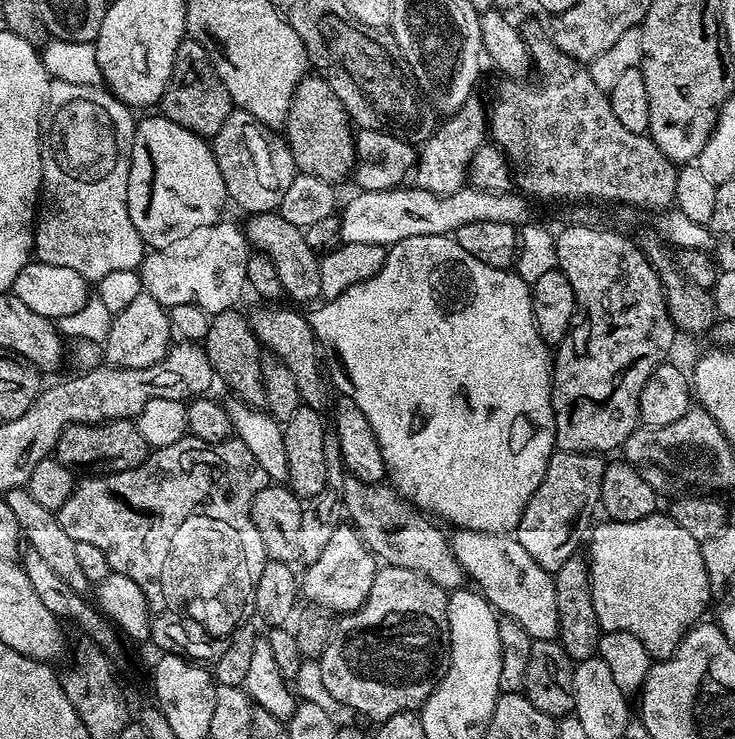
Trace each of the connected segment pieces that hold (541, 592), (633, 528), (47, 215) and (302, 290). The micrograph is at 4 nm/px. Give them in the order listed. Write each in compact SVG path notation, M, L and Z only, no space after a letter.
M456 528L450 536L452 553L460 569L464 571L465 577L469 581L473 580L475 587L481 596L496 609L500 616L508 616L526 634L530 634L533 640L556 640L558 626L558 610L556 609L556 599L554 598L554 586L556 585L553 573L547 572L534 558L530 558L525 548L519 544L515 535L506 532L479 532L469 528Z
M653 514L642 518L638 522L618 522L617 520L605 519L604 524L600 524L592 532L592 537L588 540L588 552L586 551L586 559L590 565L588 577L590 578L590 590L592 591L592 601L594 602L594 614L598 618L601 629L604 632L625 632L626 634L634 634L634 638L638 638L638 642L642 642L642 646L646 646L646 650L657 661L669 659L672 653L676 651L680 644L680 639L696 624L701 623L704 612L704 603L714 595L714 589L711 582L708 581L706 574L706 562L702 562L702 554L700 553L701 541L694 538L694 534L689 534L687 530L682 530L682 526L678 526L678 522L674 522L667 514Z
M53 79L40 121L40 153L42 154L42 203L38 208L34 229L34 256L52 266L69 267L89 282L101 282L114 270L139 269L146 245L130 222L128 179L132 143L138 123L133 109L100 86L79 85Z
M279 211L257 212L247 217L246 235L249 245L257 252L263 252L274 262L274 270L278 270L280 287L285 297L297 300L300 304L311 305L321 299L320 287L322 274L320 273L320 256L318 252L307 244L305 233L299 227L286 222Z

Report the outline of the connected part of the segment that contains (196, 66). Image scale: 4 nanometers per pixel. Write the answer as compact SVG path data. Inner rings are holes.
M185 38L178 46L172 77L164 91L162 114L170 118L170 122L178 122L178 126L194 134L211 138L218 134L218 130L222 130L222 122L226 122L233 107L230 94L226 86L222 86L208 51L196 40Z

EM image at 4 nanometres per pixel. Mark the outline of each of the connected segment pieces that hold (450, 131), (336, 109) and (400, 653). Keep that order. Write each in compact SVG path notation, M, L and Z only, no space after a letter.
M479 99L467 100L459 110L447 117L448 125L440 128L418 152L414 169L415 187L432 191L434 195L446 196L458 191L466 180L466 169L472 163L472 157L478 149L485 147L486 137L490 132L490 116L478 102Z
M318 74L307 75L296 87L285 120L284 134L299 173L320 177L333 184L353 173L356 143L351 117L334 90Z
M384 566L366 594L366 602L356 612L341 615L328 637L326 650L318 657L323 685L340 706L353 708L375 722L383 722L399 712L416 712L424 707L448 667L449 593L434 586L430 578L414 570Z

